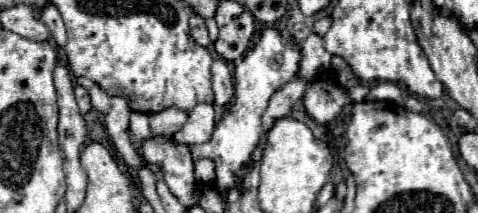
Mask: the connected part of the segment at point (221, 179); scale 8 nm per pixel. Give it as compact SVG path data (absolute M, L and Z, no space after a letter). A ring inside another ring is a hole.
M265 28L259 34L257 44L247 50L245 58L237 64L235 68L235 100L227 108L227 114L217 122L215 132L207 144L201 146L191 146L193 160L197 158L211 158L215 162L215 172L217 172L217 188L221 192L229 190L239 190L243 192L243 186L237 180L237 170L251 160L251 152L255 150L263 126L261 126L261 116L271 100L271 96L281 90L287 82L295 80L301 68L301 50L293 38L283 40L283 34L277 28Z

